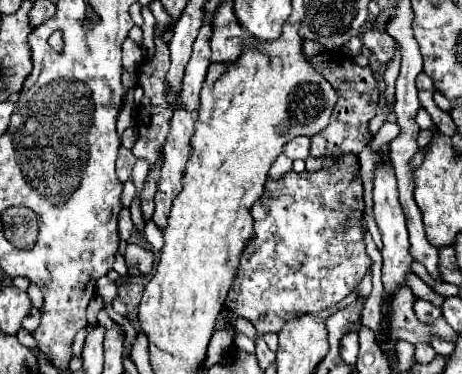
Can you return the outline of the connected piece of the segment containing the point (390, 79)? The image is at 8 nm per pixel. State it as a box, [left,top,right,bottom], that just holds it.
[383,44,401,107]

